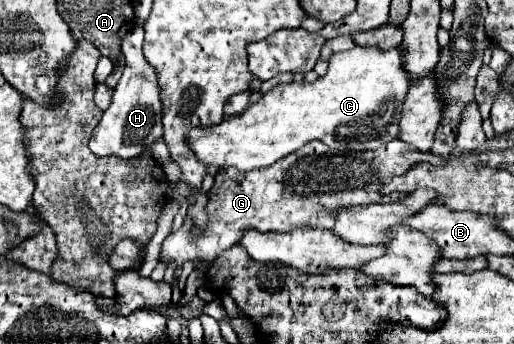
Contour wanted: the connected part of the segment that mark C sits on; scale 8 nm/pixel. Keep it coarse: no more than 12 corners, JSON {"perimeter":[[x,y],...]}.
{"perimeter":[[398,48],[332,54],[194,128],[206,166],[272,166],[310,140],[374,150],[410,88]]}

